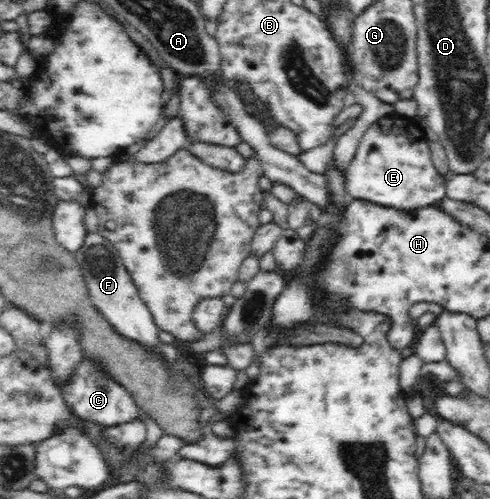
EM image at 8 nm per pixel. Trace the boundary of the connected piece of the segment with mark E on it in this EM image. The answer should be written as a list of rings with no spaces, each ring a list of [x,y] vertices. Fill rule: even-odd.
[[[393,113],[377,120],[367,128],[353,159],[344,171],[345,189],[347,189],[349,200],[369,201],[397,210],[412,210],[435,206],[439,200],[445,199],[447,180],[433,164],[428,144],[429,140],[425,136],[421,123],[416,118],[401,118]]]

